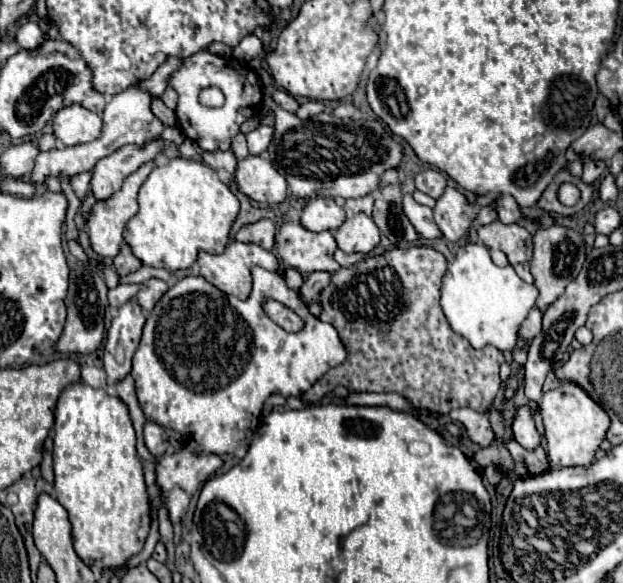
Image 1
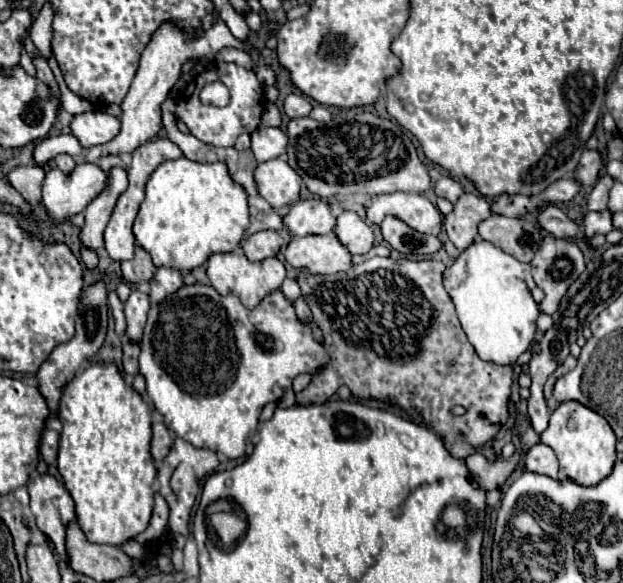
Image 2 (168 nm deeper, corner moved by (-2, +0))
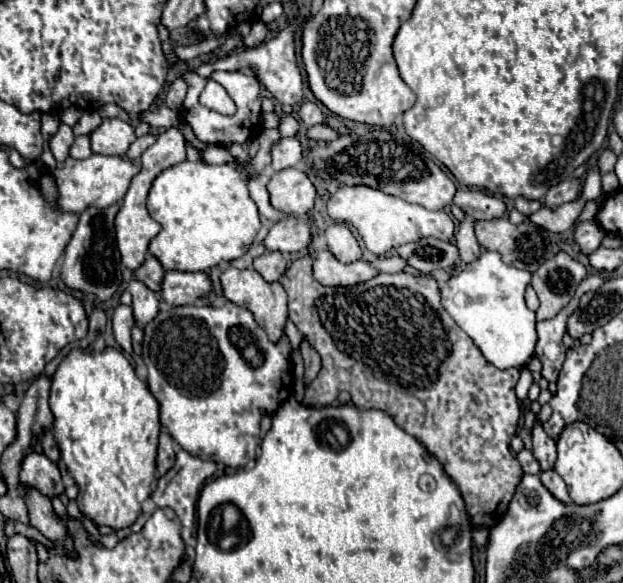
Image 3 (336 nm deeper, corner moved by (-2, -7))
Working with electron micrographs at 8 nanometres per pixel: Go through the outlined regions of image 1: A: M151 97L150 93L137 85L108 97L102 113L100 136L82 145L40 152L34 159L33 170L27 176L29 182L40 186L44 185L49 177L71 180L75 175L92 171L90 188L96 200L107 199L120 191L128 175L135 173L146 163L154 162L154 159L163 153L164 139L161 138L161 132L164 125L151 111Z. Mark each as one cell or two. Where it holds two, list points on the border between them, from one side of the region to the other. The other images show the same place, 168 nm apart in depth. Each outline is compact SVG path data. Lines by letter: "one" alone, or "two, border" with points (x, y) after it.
A: two, border (160, 138), (153, 138), (142, 144), (125, 144), (102, 158), (92, 170)

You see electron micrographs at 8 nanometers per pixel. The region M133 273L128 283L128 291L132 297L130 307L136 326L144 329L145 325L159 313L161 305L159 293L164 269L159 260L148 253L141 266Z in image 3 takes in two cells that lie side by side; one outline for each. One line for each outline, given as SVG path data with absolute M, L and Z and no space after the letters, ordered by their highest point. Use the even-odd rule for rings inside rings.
M148 253L145 260L137 270L133 271L133 277L139 282L143 282L149 290L160 293L160 285L163 281L164 269L155 256Z
M132 277L128 283L128 291L132 297L130 307L133 312L133 319L138 328L144 329L145 325L155 319L160 310L159 294L153 292L139 280Z

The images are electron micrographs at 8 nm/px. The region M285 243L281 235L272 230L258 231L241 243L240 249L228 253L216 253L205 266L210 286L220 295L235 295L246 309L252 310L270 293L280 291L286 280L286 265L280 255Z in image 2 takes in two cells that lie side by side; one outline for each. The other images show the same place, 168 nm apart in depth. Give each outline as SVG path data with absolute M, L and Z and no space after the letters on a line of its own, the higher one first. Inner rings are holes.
M272 230L258 231L241 243L241 251L252 262L264 261L265 259L280 257L285 243L281 235Z
M241 249L228 253L216 253L209 257L205 264L210 286L220 295L235 295L246 309L252 310L270 293L280 291L286 280L286 265L281 257L273 257L264 261L252 262L247 259Z

